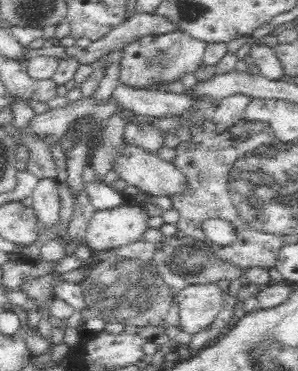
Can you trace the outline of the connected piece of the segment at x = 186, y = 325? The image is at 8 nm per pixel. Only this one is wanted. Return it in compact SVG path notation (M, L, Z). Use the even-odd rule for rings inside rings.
M212 283L188 285L176 293L174 299L180 307L181 330L196 335L208 329L224 307L220 293Z

